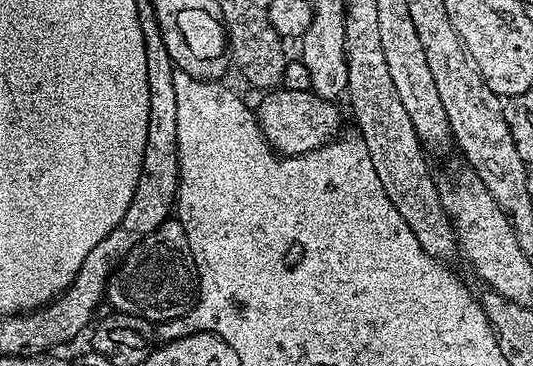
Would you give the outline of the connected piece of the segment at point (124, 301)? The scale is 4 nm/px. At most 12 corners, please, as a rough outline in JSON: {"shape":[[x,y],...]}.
{"shape":[[170,218],[116,263],[104,301],[166,324],[193,313],[199,283]]}

